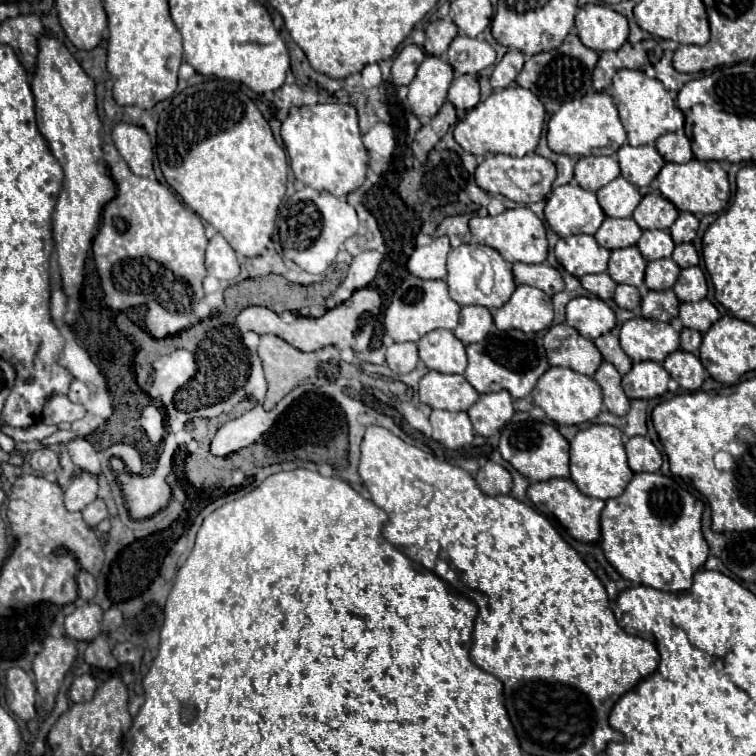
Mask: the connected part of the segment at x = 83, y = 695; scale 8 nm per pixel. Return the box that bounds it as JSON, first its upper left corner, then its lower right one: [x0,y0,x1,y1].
[70,675,96,703]

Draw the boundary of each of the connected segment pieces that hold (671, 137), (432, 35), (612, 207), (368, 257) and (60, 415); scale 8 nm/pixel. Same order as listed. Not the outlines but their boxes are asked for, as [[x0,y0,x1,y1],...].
[[656,131,692,163],[424,17,458,55],[596,177,642,217],[342,251,384,291],[42,397,86,425]]

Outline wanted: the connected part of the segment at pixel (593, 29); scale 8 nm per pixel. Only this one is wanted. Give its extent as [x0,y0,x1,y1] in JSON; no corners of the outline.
[576,3,628,53]

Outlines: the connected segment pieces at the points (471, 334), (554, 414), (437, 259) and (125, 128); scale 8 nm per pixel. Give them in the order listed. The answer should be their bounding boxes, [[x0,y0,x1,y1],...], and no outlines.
[[454,305,492,343],[532,367,602,425],[408,237,450,281],[112,123,154,177]]

